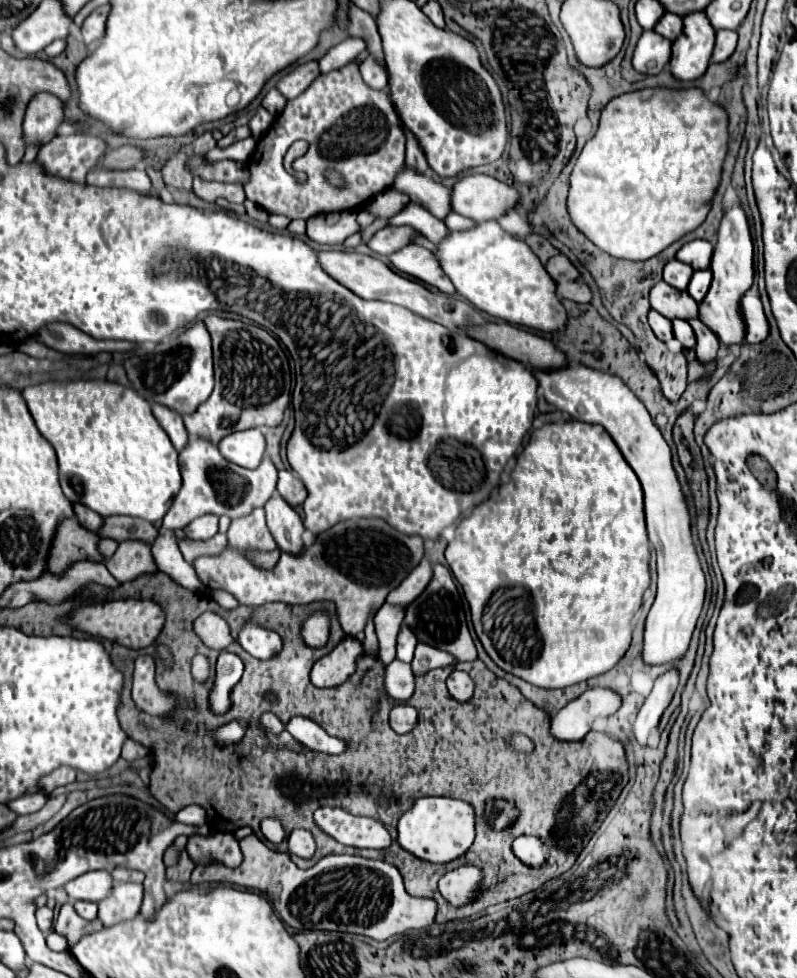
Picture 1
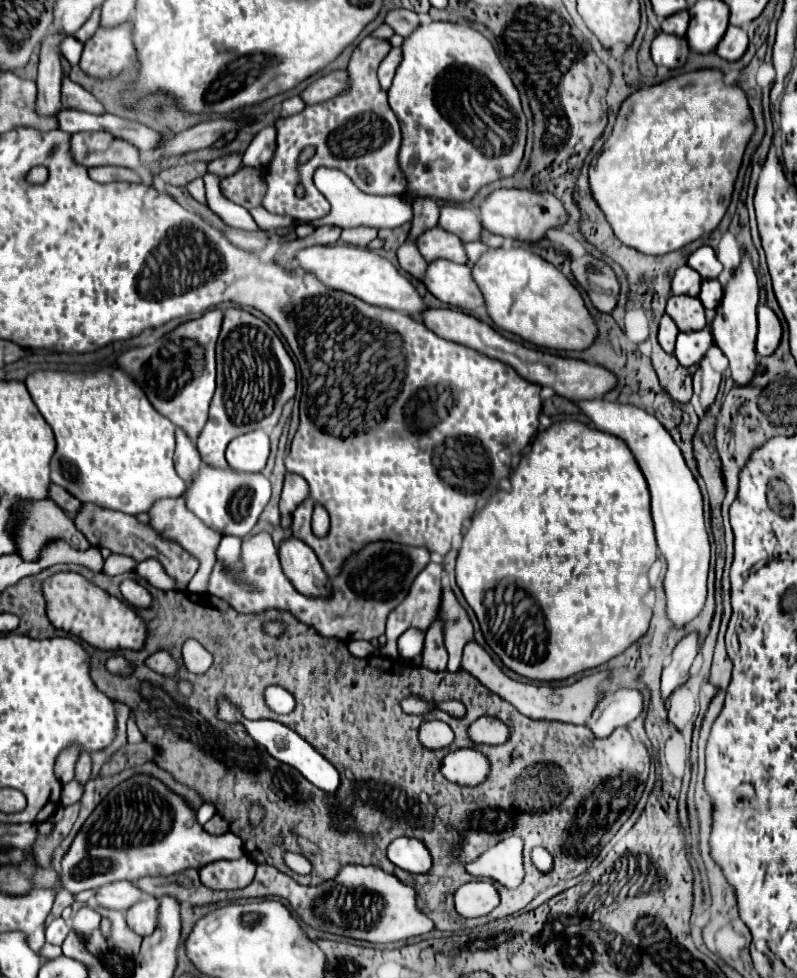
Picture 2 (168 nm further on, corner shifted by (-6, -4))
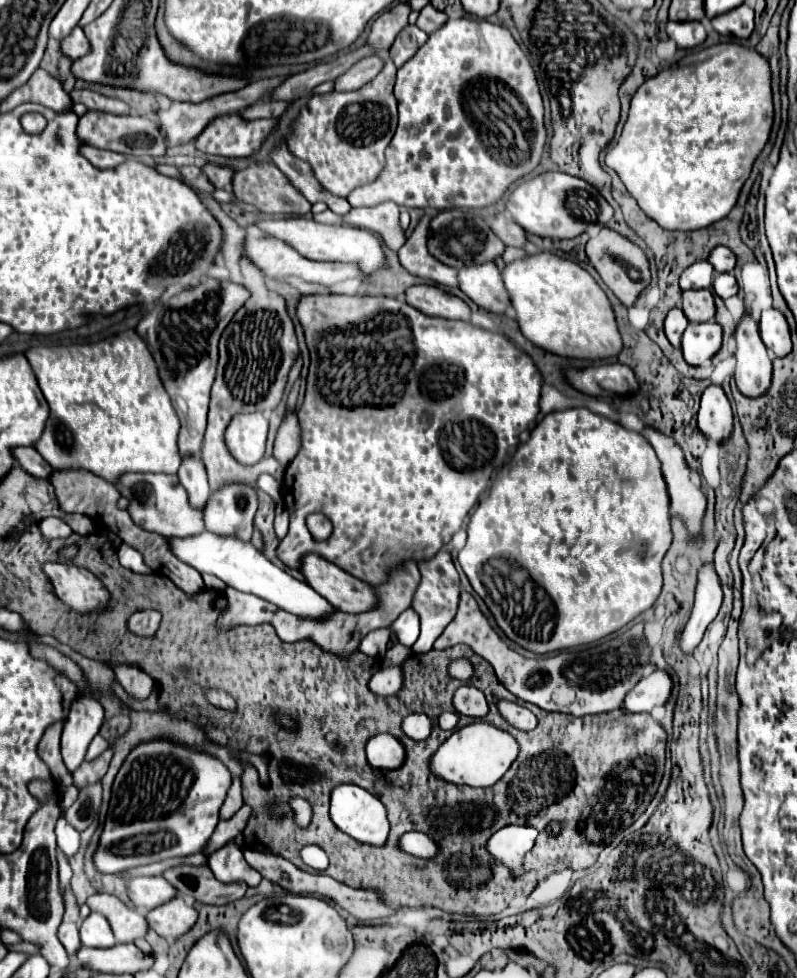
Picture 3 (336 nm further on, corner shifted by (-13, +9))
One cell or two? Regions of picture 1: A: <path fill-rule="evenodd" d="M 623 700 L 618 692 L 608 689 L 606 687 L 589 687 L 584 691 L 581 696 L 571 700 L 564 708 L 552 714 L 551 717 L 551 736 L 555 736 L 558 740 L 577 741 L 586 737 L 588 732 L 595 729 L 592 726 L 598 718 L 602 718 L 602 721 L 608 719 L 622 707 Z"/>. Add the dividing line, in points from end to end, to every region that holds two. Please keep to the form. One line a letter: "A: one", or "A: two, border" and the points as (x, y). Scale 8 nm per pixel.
A: one

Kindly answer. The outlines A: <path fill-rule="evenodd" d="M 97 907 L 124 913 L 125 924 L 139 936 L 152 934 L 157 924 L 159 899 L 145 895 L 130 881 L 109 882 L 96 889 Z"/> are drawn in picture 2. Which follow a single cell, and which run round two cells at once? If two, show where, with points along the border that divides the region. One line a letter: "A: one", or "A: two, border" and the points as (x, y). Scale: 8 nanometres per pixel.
A: two, border (145, 895), (134, 903), (124, 913)

